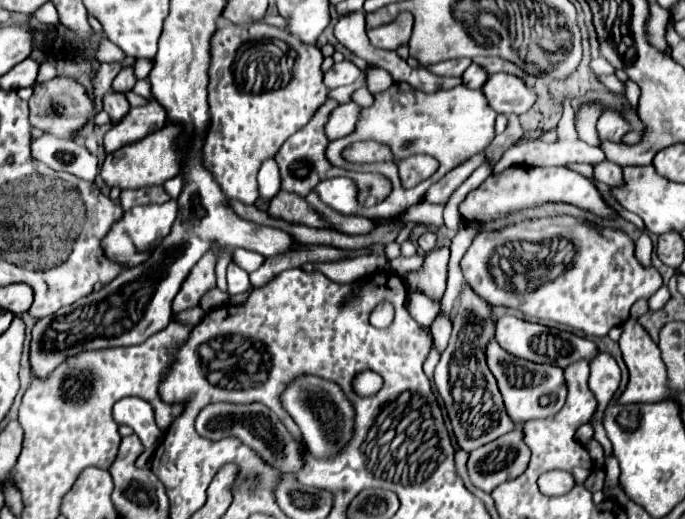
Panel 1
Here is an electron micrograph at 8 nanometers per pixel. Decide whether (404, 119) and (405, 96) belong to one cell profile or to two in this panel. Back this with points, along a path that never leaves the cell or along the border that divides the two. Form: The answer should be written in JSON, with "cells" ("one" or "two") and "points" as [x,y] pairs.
{"cells":"one","points":[[407,113]]}

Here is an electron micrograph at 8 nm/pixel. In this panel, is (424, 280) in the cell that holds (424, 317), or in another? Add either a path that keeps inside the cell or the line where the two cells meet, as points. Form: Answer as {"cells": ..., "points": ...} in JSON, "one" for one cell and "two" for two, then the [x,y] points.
{"cells":"two","points":[[409,292],[419,292],[424,296],[430,297],[432,300],[440,301]]}

